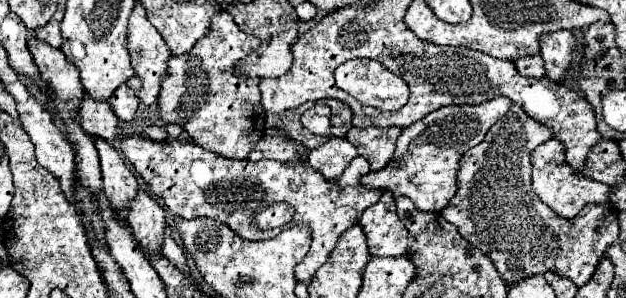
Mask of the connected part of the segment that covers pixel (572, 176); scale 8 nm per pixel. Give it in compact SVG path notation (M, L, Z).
M549 139L531 153L531 179L537 197L549 205L559 217L571 219L589 203L609 203L609 187L597 181L581 181L581 175L573 173L565 161L565 151L557 139Z

